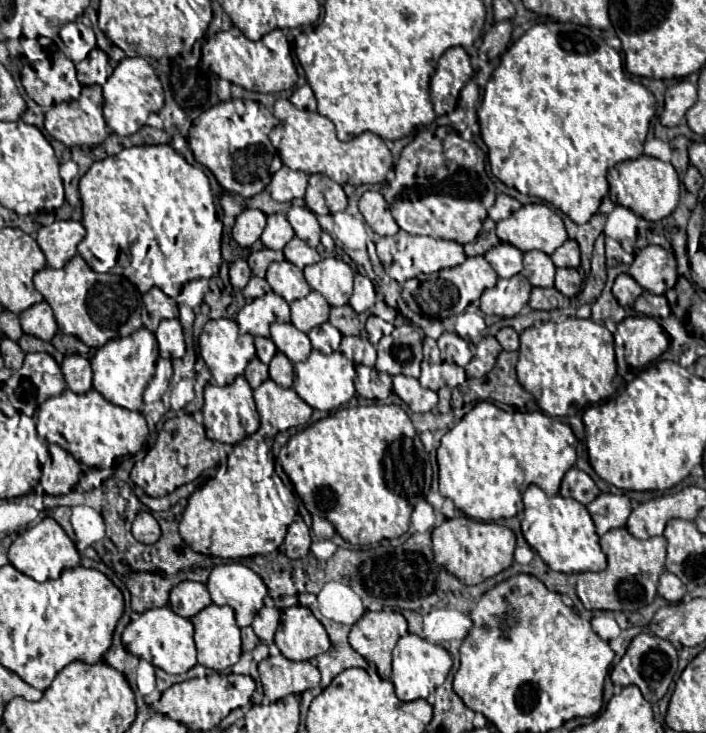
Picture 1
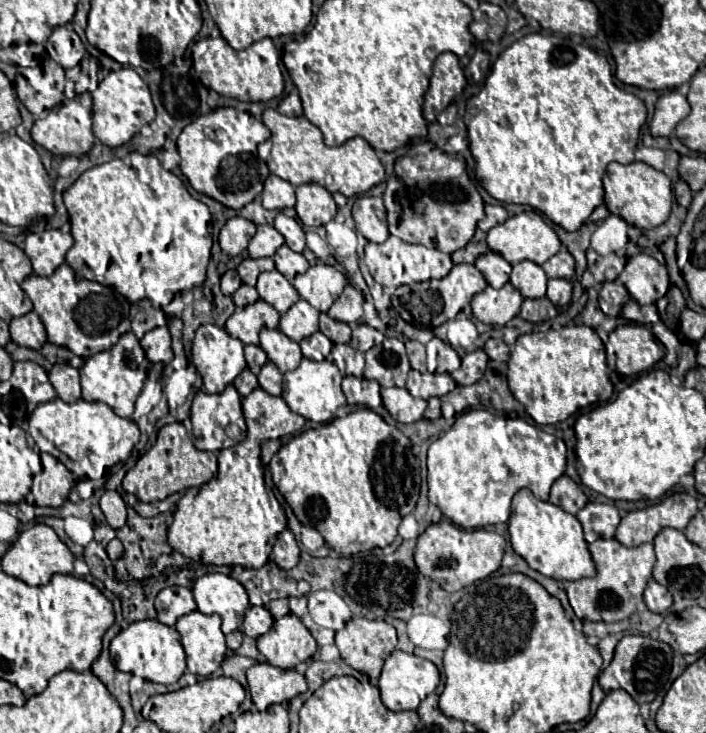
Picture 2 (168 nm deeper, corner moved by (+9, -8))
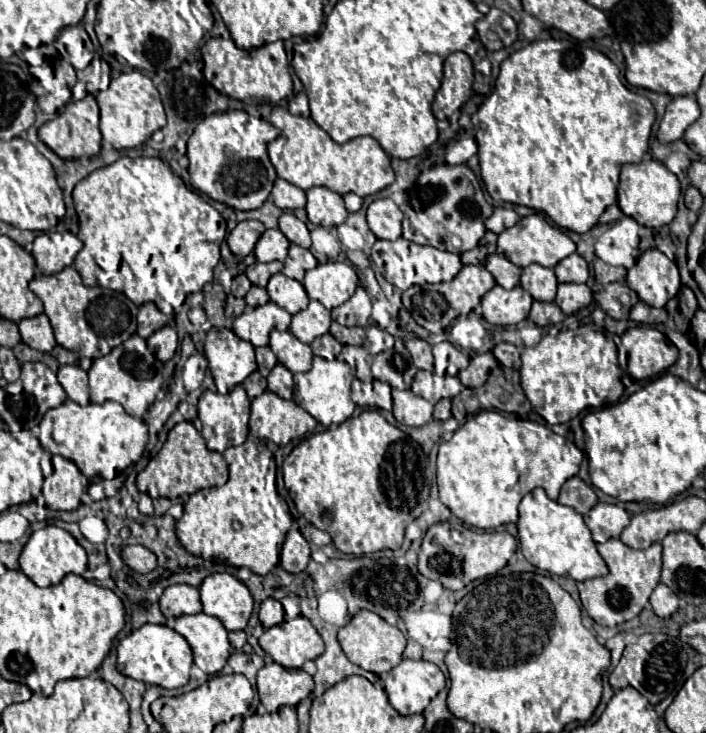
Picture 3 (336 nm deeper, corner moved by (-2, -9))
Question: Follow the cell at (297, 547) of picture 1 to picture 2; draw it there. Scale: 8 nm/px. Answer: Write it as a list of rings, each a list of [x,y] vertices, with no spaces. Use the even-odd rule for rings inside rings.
[[[285,528],[277,536],[277,542],[273,546],[273,562],[283,570],[291,570],[299,562],[299,552],[301,550],[299,550],[299,544],[297,544],[293,532],[289,528]]]

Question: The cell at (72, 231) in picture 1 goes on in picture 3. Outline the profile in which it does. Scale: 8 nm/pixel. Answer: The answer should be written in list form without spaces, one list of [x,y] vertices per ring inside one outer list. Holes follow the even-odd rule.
[[[70,231],[42,233],[34,239],[32,255],[36,259],[38,269],[44,275],[54,275],[70,267],[80,249],[82,249],[82,241]]]

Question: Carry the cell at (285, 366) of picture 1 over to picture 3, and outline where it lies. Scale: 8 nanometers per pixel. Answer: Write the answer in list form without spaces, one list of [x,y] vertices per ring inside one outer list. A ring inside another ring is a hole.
[[[278,363],[268,375],[268,389],[282,399],[292,399],[292,391],[294,391],[292,373]]]

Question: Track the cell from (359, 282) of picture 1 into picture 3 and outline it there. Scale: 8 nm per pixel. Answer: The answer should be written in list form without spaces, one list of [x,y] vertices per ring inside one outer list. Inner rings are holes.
[[[358,287],[356,293],[344,305],[332,311],[332,319],[338,321],[340,325],[366,327],[370,321],[370,313],[372,313],[372,301],[364,291],[364,287]]]

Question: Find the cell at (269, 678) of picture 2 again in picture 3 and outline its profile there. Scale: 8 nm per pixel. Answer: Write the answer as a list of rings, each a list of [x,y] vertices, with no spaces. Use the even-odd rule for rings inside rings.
[[[270,663],[270,665],[264,665],[258,671],[258,697],[260,697],[260,703],[268,711],[276,711],[282,705],[296,707],[312,691],[314,691],[314,679],[306,671],[302,671],[302,669],[286,669],[286,667],[278,665],[278,663]]]

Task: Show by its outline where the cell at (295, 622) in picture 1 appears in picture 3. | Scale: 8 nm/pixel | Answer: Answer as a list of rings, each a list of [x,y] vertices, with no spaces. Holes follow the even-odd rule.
[[[302,615],[266,629],[260,637],[260,647],[286,669],[298,669],[326,649],[314,625]]]

